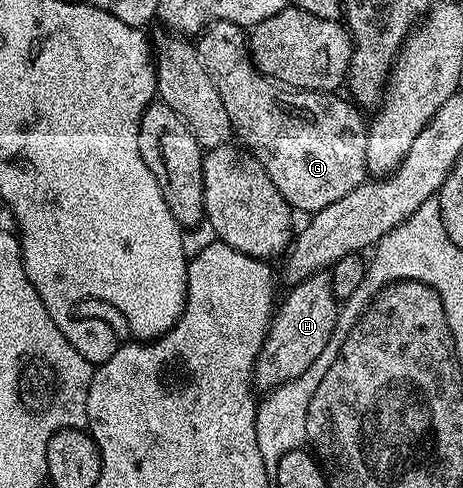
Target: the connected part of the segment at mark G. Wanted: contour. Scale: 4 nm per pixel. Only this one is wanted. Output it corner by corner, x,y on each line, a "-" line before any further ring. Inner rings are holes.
213,21
205,25
194,44
202,67
206,67
206,75
210,75
214,87
218,87
222,107
226,107
226,115
230,115
233,134
237,138
240,136
239,144
246,147
258,159
258,163
262,163
266,175
270,175
274,187
278,187
293,210
300,212
301,209
304,215
322,211
322,207
330,207
330,203
342,199
342,195
350,195
354,187
366,180
368,126
365,118
360,118
361,110
355,104
347,100
313,99
281,87
272,78
264,76
252,63
245,30
229,21

